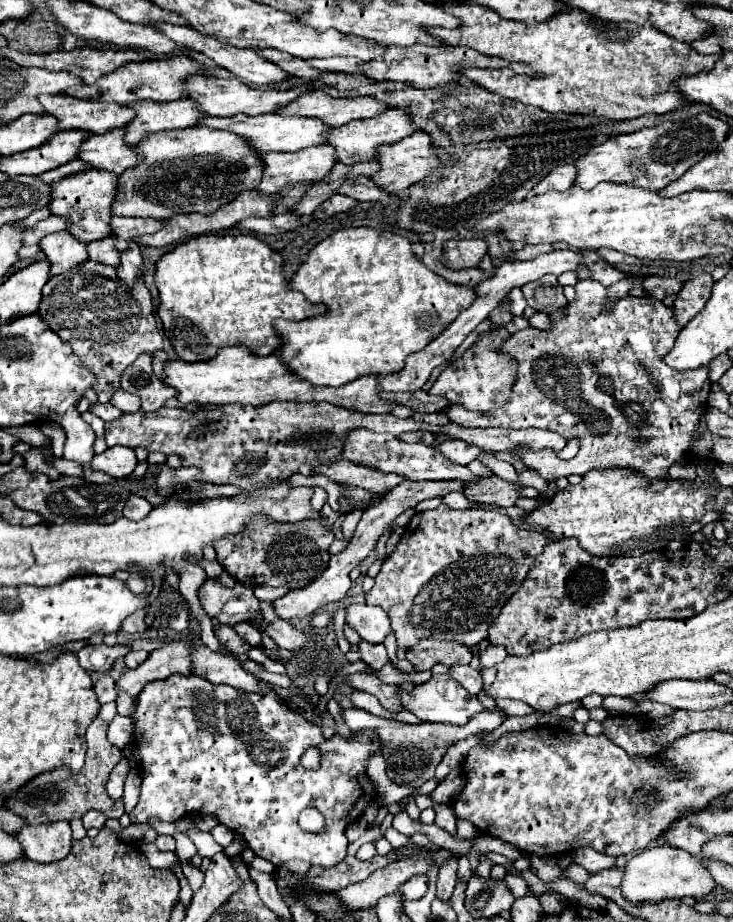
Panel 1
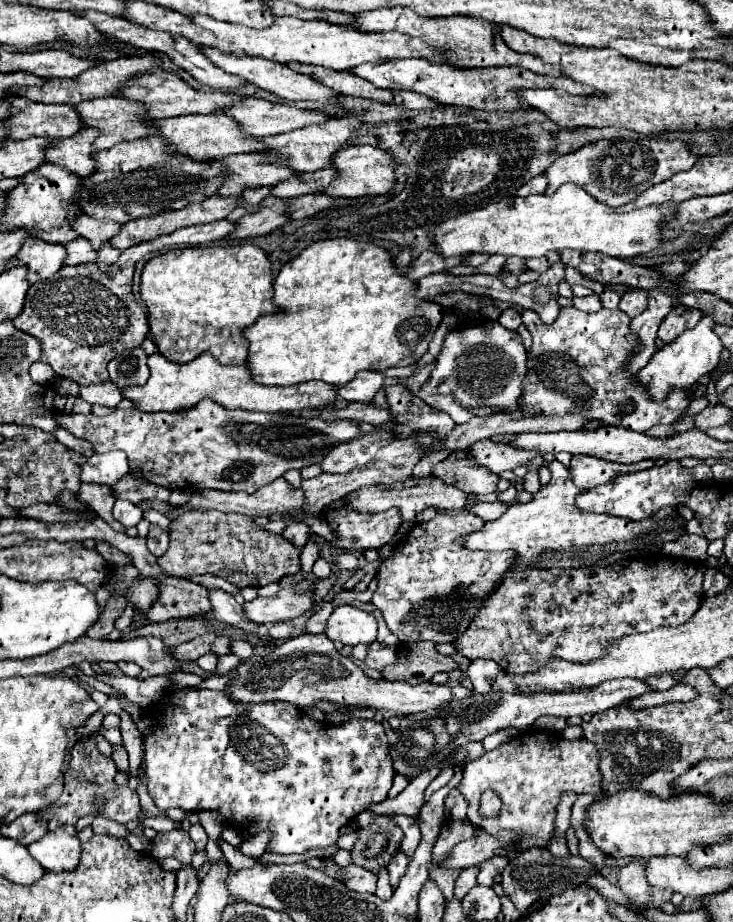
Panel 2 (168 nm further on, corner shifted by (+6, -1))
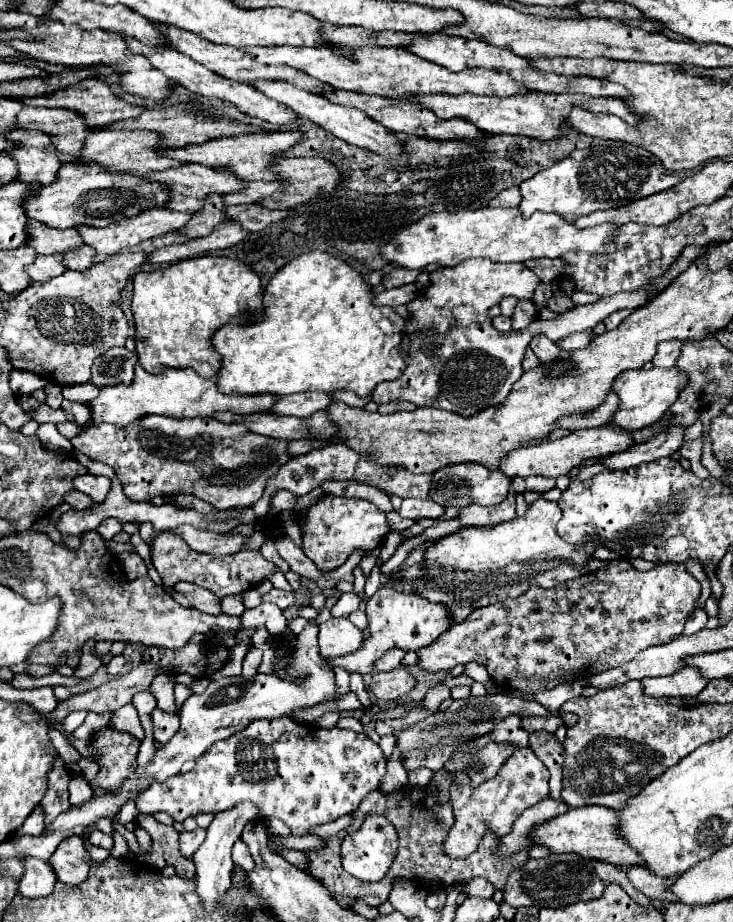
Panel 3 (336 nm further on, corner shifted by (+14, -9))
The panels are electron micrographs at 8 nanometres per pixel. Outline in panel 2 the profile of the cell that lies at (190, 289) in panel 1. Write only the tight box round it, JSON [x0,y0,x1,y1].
[140,243,276,365]

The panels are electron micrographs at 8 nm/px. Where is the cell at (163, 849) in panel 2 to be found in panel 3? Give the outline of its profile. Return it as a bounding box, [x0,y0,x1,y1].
[180,827,206,859]

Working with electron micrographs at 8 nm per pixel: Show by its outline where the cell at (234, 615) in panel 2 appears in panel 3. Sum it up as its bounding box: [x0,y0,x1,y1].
[174,583,220,615]

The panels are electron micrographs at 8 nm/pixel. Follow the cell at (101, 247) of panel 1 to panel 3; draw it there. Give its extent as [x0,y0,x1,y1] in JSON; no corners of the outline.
[28,253,64,281]

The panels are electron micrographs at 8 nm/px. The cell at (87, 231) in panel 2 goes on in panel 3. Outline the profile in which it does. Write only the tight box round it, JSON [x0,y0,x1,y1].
[32,221,84,255]

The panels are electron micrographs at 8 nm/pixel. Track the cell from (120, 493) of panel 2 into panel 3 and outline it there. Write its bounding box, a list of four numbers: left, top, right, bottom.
[64,489,96,509]

